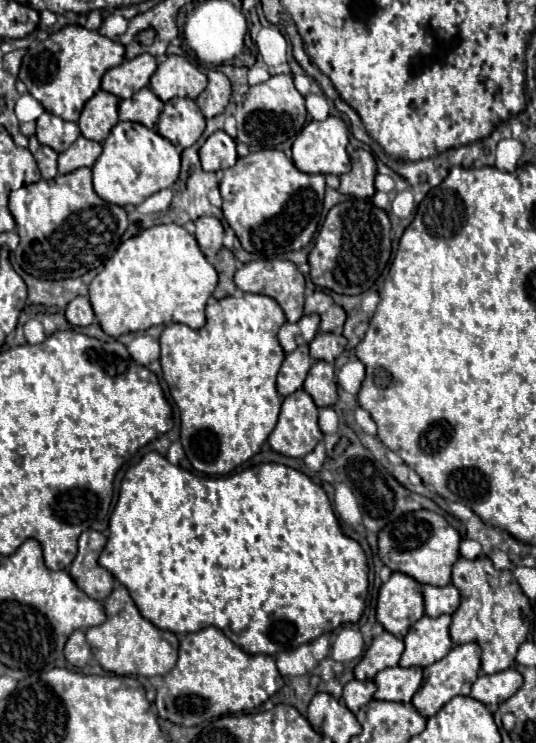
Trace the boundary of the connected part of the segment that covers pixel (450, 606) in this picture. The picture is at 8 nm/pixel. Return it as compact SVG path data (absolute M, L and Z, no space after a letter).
M452 584L442 588L424 586L422 594L424 594L424 612L430 618L436 618L442 614L454 614L456 608L460 606L460 592Z

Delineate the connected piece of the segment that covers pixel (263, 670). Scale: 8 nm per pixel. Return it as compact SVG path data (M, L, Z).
M204 628L192 634L186 634L179 643L178 664L174 670L163 676L162 686L156 693L157 703L163 703L168 710L168 720L180 726L198 726L210 718L224 716L224 714L240 714L246 710L258 708L262 702L266 702L274 692L278 692L284 686L284 678L280 676L276 662L272 656L264 654L248 654L242 648L238 648L220 628Z

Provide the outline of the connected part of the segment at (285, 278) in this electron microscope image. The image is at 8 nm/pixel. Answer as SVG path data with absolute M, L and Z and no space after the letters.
M272 258L272 260L254 260L254 262L244 264L236 272L234 282L236 282L236 286L242 292L266 294L266 296L274 298L280 304L280 308L284 310L288 322L298 322L302 318L302 308L304 308L304 276L296 268L294 262L278 260L278 258Z

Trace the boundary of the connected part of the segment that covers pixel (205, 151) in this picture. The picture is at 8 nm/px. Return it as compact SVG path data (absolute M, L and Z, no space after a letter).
M224 130L214 132L200 148L200 162L206 172L226 170L236 164L236 142Z

